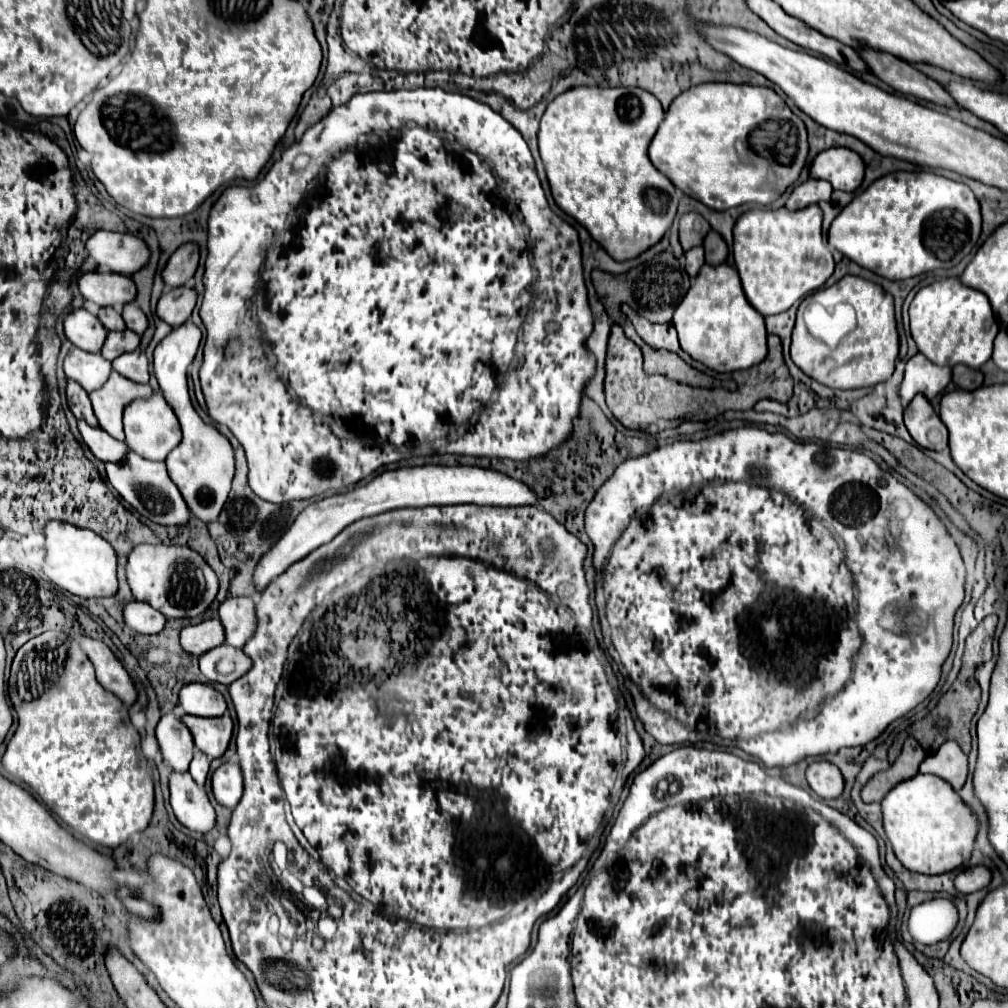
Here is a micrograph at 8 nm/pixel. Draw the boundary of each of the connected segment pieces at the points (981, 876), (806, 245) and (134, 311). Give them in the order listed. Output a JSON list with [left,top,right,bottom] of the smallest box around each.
[[955,865,991,893],[733,205,833,315],[123,303,149,335]]

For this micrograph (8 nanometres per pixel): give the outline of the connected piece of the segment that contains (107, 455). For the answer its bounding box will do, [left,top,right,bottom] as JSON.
[79,421,129,463]

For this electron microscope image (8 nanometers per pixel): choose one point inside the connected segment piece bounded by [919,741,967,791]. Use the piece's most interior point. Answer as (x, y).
(950, 763)

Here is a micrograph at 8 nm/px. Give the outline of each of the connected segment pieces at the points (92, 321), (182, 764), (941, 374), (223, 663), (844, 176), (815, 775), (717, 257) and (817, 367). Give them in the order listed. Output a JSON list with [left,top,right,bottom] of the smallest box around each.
[[63,309,107,353],[157,713,193,771],[899,353,951,405],[199,645,251,685],[811,147,865,193],[807,761,845,799],[703,231,727,265],[791,275,899,389]]

